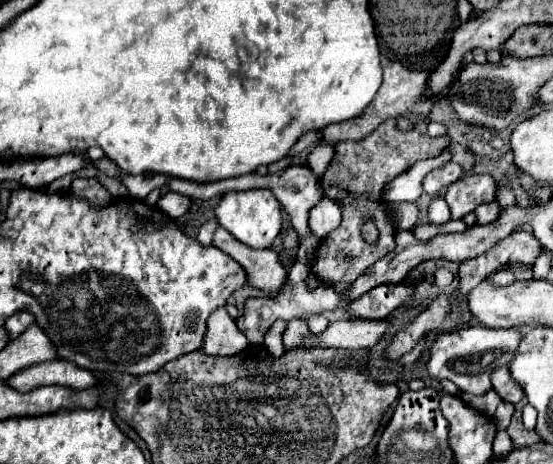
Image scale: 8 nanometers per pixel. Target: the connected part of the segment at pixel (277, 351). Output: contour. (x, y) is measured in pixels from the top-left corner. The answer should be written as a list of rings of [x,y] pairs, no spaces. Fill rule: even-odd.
[[[277,321],[277,323],[273,323],[273,327],[265,335],[265,347],[269,349],[269,353],[273,357],[277,357],[277,355],[281,355],[285,351],[285,345],[283,345],[285,327],[287,327],[285,321]]]

